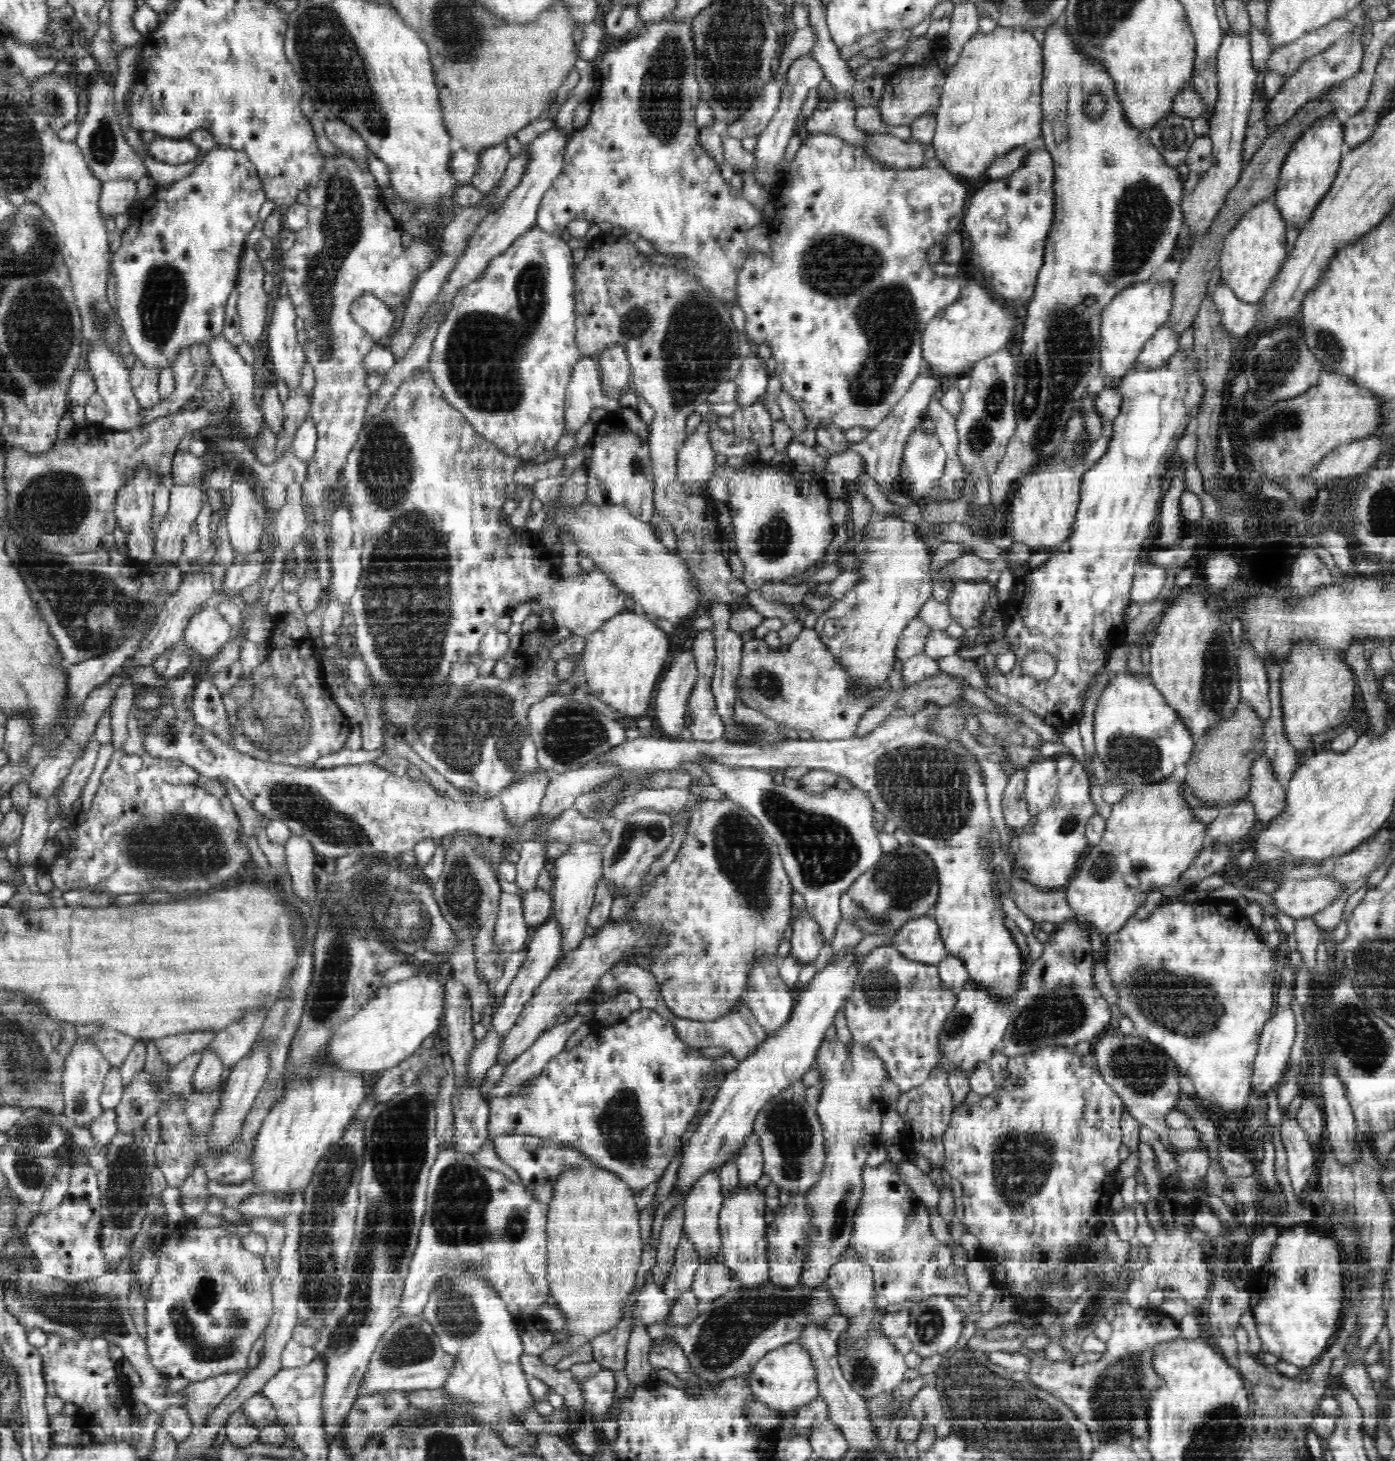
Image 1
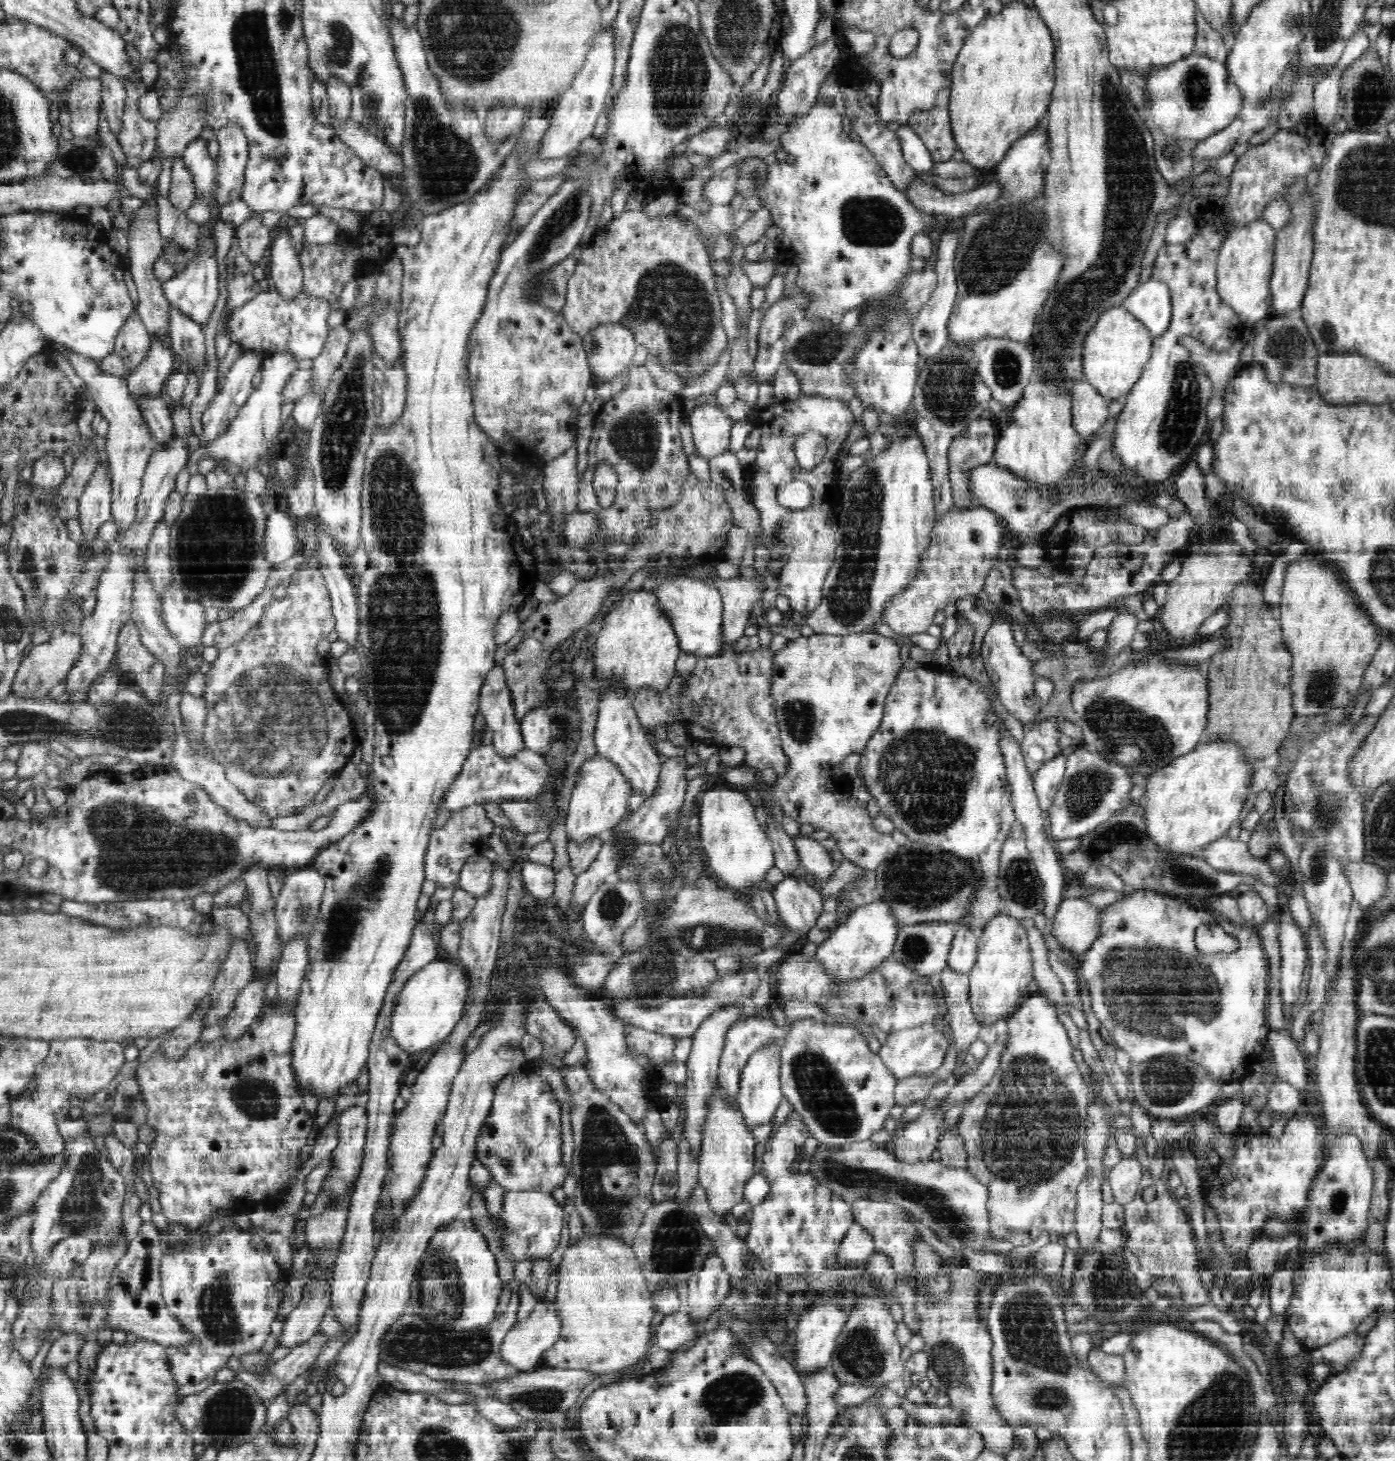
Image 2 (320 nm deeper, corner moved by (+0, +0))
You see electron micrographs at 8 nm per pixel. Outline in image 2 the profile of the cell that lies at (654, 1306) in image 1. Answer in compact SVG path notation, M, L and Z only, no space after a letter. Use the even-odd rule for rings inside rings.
M679 1310L665 1315L663 1321L655 1327L657 1348L676 1351L688 1340L696 1338L703 1330L703 1324L694 1323L688 1313Z

